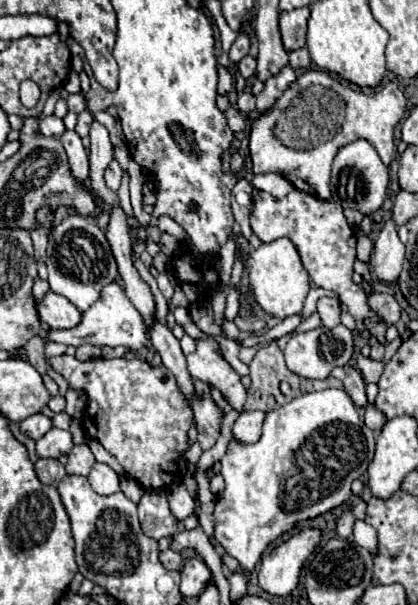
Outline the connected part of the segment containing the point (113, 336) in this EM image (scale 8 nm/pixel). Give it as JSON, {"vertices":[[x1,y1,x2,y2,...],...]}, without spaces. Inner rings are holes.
{"vertices":[[112,282,102,288,100,298,86,310,82,312,82,320,78,326,68,328,68,330,50,330,44,338,44,344,48,342,58,342,66,346,82,346,82,344,94,344,94,346,126,346,126,348,142,348,146,344,146,326,142,322,142,316,136,312,136,308,130,304,126,298,124,290,120,284]]}

